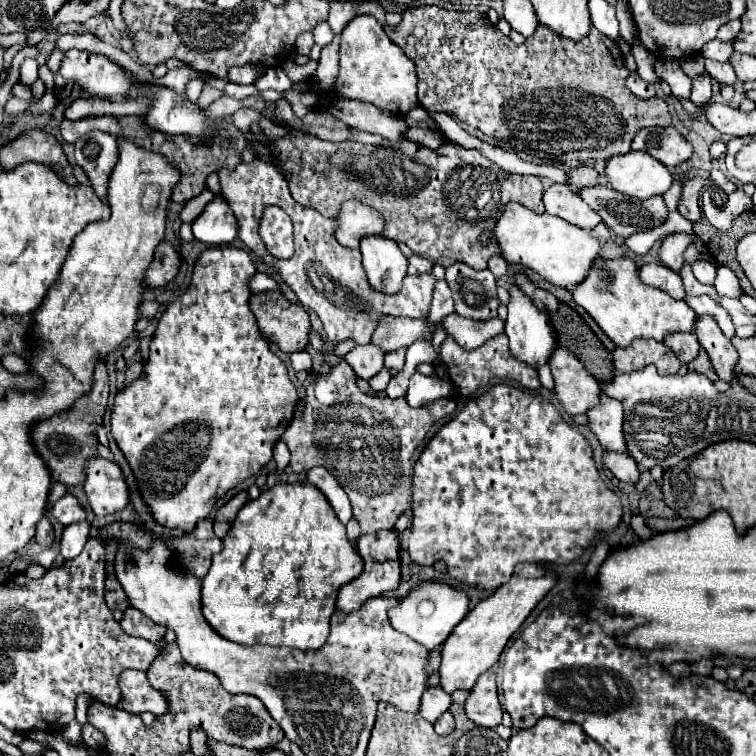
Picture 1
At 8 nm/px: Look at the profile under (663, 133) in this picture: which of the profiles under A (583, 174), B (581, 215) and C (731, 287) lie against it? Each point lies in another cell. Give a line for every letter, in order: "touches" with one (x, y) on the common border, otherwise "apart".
A: apart
B: apart
C: apart

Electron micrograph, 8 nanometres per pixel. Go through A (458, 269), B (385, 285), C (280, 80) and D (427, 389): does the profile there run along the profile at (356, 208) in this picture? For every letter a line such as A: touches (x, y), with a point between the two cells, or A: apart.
A: apart
B: touches (366, 234)
C: apart
D: apart

